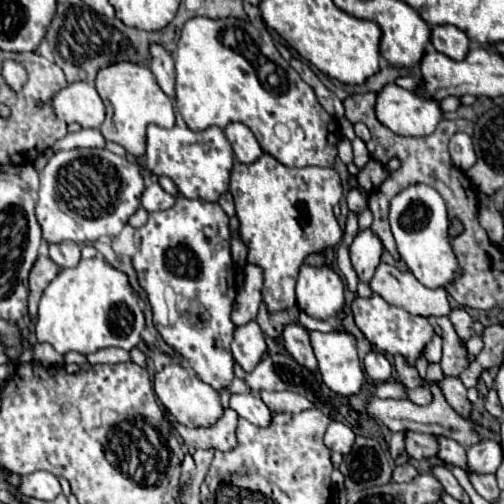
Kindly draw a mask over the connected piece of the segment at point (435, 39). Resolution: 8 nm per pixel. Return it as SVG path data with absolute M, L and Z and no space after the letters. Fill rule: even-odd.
M453 25L435 27L433 33L431 33L431 43L439 53L443 53L443 55L447 55L449 59L455 59L455 61L463 61L465 53L469 53L467 35Z

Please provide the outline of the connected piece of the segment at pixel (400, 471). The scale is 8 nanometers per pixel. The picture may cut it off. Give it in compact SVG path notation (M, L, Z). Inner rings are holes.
M409 463L397 465L397 467L393 469L393 481L397 481L397 483L409 483L409 481L413 481L417 475L419 475L417 469L415 469L413 465L409 465Z

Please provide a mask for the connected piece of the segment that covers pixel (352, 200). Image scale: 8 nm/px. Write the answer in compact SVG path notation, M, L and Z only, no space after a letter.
M351 189L347 195L347 205L353 213L361 213L367 209L367 193L363 189Z

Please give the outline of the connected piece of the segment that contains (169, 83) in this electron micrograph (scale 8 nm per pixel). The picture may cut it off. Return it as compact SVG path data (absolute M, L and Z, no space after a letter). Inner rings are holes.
M151 45L151 71L163 89L163 93L171 99L175 99L175 65L173 57L161 47L161 45Z

